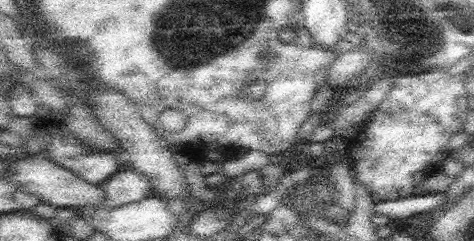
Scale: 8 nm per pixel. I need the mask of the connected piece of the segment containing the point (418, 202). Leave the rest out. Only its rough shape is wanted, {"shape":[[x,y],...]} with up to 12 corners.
{"shape":[[446,191],[376,201],[372,213],[412,219],[438,209]]}

